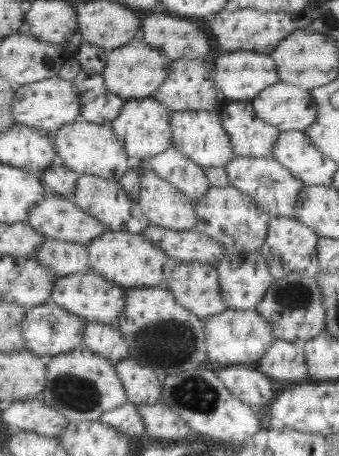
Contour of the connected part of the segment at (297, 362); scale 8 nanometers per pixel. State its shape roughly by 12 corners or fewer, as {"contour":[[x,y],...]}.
{"contour":[[274,338],[255,366],[278,387],[309,381],[301,343]]}

